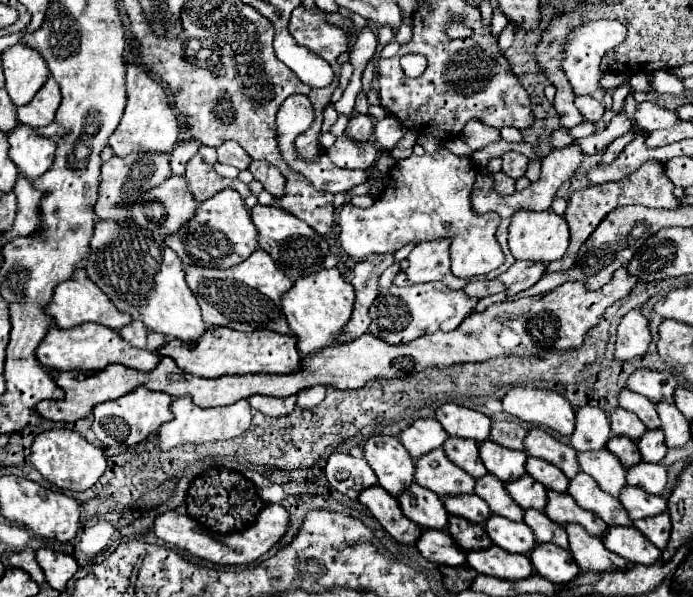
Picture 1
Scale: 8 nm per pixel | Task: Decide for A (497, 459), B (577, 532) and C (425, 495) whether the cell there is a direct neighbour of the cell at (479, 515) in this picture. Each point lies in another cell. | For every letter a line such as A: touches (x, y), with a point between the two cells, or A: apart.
A: apart
B: apart
C: touches (445, 507)

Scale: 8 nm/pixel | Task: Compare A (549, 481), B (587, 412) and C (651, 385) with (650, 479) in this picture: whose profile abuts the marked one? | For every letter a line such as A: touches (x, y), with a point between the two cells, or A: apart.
A: apart
B: apart
C: apart

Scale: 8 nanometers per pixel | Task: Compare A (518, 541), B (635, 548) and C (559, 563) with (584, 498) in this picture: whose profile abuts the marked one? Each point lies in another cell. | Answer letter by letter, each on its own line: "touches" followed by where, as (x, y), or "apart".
A: apart
B: touches (620, 526)
C: apart

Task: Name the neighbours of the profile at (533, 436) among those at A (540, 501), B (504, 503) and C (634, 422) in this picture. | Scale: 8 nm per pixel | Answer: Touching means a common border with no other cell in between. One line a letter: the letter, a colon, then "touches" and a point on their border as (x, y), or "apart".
A: apart
B: apart
C: apart

